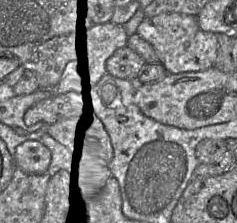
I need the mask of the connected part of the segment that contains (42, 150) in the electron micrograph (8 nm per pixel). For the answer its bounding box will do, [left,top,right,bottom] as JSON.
[16,141,51,175]

